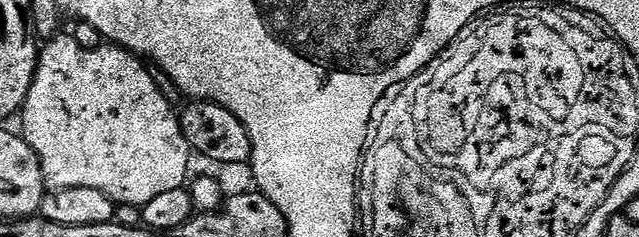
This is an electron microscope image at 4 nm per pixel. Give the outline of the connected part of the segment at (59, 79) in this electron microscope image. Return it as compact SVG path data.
M61 32L56 37L49 38L43 43L36 59L34 80L30 84L30 92L24 101L24 108L18 115L18 123L20 122L21 128L19 127L19 129L22 131L24 142L30 144L30 148L38 156L44 184L48 190L98 188L98 192L110 196L113 202L119 205L143 208L147 202L154 200L154 196L160 195L161 192L179 190L189 181L188 158L190 159L190 151L186 136L182 136L180 119L177 111L175 109L172 111L167 96L160 91L160 86L156 83L157 75L151 69L148 71L147 68L149 69L137 55L131 54L128 50L123 50L121 46L105 44L98 48L82 48L82 44L78 44L78 40L74 40L71 33L68 32Z

